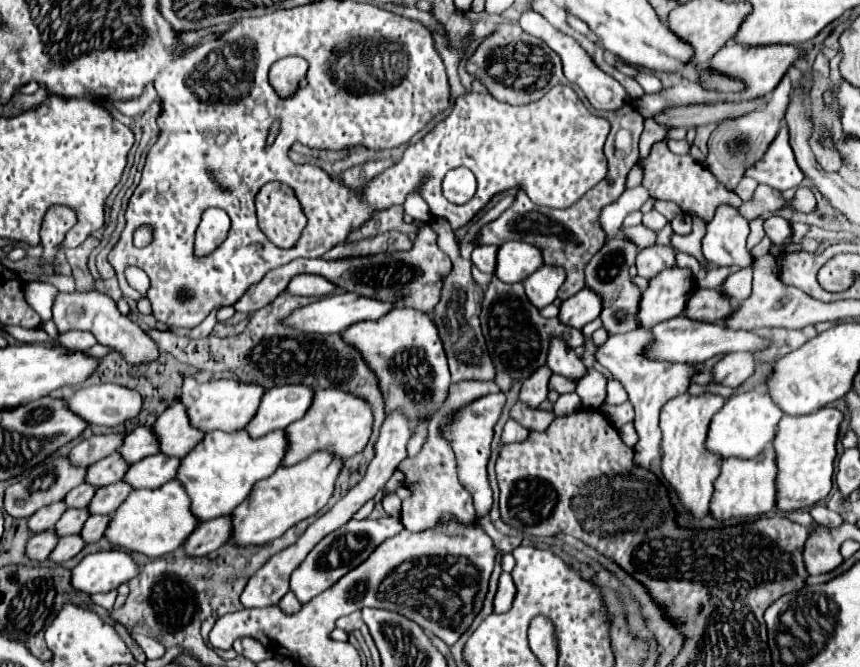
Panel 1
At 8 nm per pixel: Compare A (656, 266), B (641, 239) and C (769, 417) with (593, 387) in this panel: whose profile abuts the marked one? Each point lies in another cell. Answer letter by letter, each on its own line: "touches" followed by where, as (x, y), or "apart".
A: apart
B: apart
C: apart

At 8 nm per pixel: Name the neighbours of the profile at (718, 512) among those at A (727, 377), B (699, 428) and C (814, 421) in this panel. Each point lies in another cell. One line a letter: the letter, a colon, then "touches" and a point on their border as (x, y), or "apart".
A: apart
B: touches (713, 484)
C: touches (777, 473)

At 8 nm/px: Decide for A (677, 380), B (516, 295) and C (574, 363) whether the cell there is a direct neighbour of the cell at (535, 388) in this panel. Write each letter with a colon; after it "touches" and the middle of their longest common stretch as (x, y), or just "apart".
A: apart
B: touches (533, 372)
C: touches (549, 368)

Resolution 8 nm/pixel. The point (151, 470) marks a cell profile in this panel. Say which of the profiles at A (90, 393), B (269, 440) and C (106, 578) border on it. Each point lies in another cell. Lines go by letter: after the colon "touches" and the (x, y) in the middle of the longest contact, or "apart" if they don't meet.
A: apart
B: touches (177, 468)
C: apart

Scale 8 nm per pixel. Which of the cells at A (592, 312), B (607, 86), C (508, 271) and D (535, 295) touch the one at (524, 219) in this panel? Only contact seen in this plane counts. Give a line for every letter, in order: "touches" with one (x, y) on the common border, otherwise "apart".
A: touches (574, 293)
B: touches (620, 107)
C: touches (529, 243)
D: touches (565, 273)

